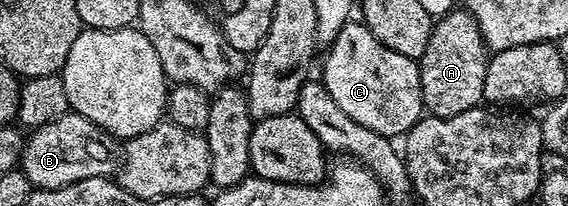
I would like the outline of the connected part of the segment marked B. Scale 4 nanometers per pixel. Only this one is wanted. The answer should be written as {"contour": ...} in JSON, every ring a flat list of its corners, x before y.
{"contour":[[70,110,63,114,63,118,32,129,24,137,19,168,37,190,62,188,83,182,83,178,109,178,115,172,115,156,113,160,108,142,106,133,78,112]]}

